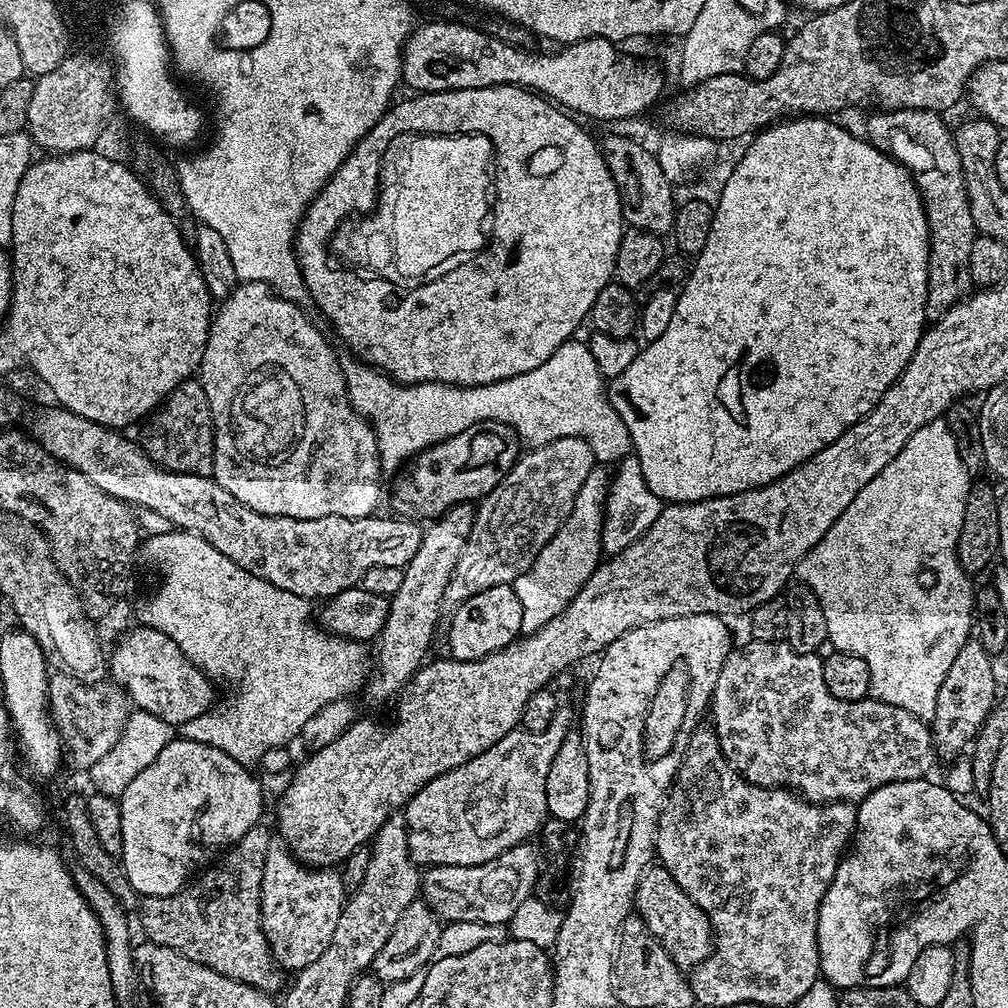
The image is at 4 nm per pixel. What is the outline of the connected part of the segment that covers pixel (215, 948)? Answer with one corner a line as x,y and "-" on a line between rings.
264,822
255,824
237,844
233,844
215,862
209,863
199,873
200,877
197,875
174,894
143,897
138,904
138,913
140,912
140,928
148,935
145,937
151,943
166,946
190,958
190,962
198,962
226,978
234,978
238,982
254,986
260,992
276,994
276,991
279,993
285,987
286,972
272,957
268,939
260,922
262,866
266,866
266,854
274,842
273,833
270,828
268,833
266,824

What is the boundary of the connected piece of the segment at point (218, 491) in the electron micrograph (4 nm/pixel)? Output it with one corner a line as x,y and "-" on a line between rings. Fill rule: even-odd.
51,407
38,409
29,418
27,431
52,457
63,460
80,473
86,474
88,480
115,500
130,506
155,510
160,516
169,519
175,529
196,533
205,538
216,550
221,551
247,573
254,574
279,589
298,594
299,597
306,597
313,602
318,598
329,600
347,589
357,587
367,570
377,566
404,568
418,552
422,530
419,523
410,518
382,518
380,514
373,514
365,519
348,519
337,515
316,519
263,515
238,502
213,477
166,471
146,455
135,439
130,440
119,431
90,422
68,409

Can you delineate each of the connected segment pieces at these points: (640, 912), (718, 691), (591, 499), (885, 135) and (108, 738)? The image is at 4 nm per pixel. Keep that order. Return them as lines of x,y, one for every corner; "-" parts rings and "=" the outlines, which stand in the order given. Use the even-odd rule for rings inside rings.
649,866
640,875
634,912
644,920
648,932
658,938
672,961
682,970
697,968
711,954
714,947
712,923
690,898
690,894
686,894
686,890
682,890
682,886
678,886
678,882
674,882
674,878
662,866
=
749,639
749,644
733,647
732,653
726,658
722,670
716,679
716,685
712,691
710,701
710,716
712,712
711,727
716,733
720,748
728,763
741,773
744,779
751,784
758,784
761,788
786,788
809,800
811,804
834,804
838,800
859,802
865,800
878,786
886,786
890,782
906,782
907,780
922,780
929,775
935,764
938,764
936,744
932,741
931,727
925,721
918,719
914,714
902,710
898,706
890,706
886,702
875,698
865,698
846,702
834,698
830,690
826,690
826,678
824,677
824,662
819,655
796,653
785,642
760,641
=
602,466
590,470
582,488
574,500
572,512
562,522
557,533
544,546
533,565
517,580
513,581
512,589
518,594
518,602
522,602
522,610
527,623
539,625
548,619
550,614
566,610
572,599
582,590
582,586
594,574
596,567
602,563
602,528
604,507
607,494
611,488
613,477
=
893,108
876,110
868,120
866,140
871,147
887,152
892,159
899,162
912,176
916,189
924,203
924,213
928,219
928,302
936,310
951,308
959,300
973,291
970,274
970,250
974,250
974,242
978,235
974,226
974,218
970,214
970,202
966,190
966,178
962,170
962,158
958,154
956,137
953,129
948,129
945,117
939,112
922,110
921,108
=
53,671
48,677
48,710
60,735
63,763
88,774
94,762
99,762
118,742
130,715
130,701
128,693
115,682
83,684
68,674

